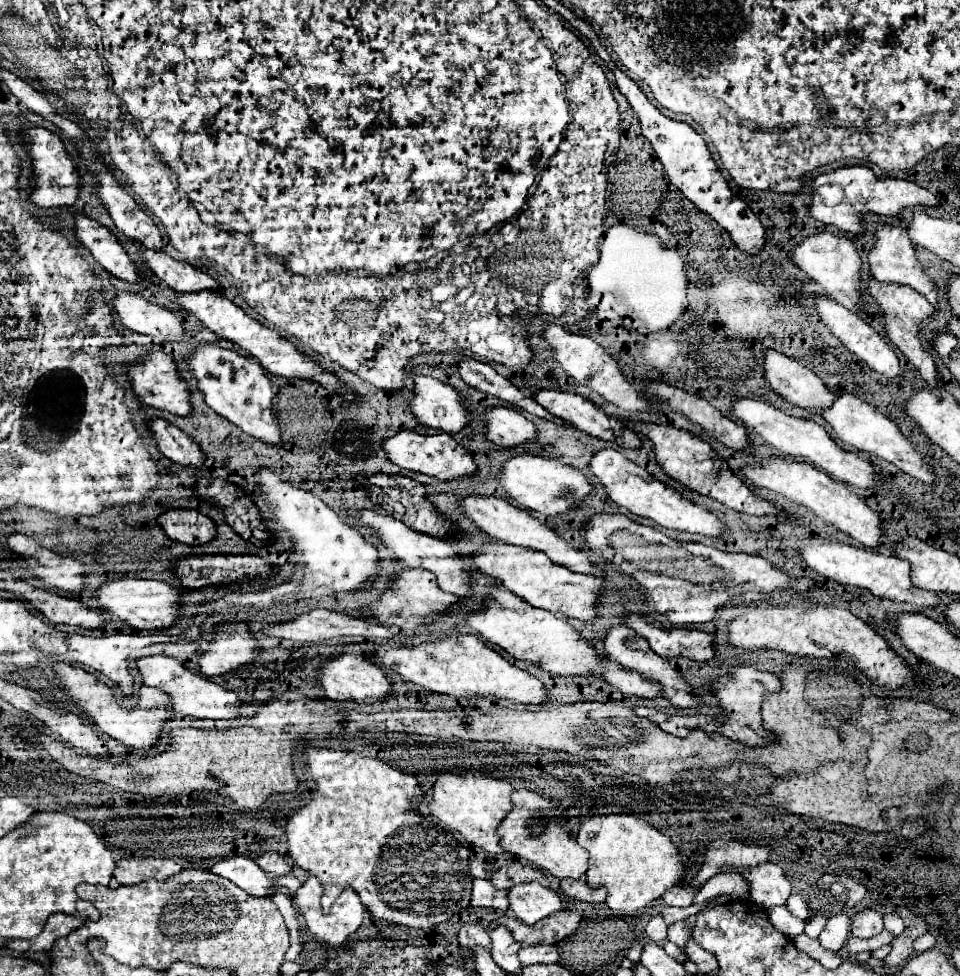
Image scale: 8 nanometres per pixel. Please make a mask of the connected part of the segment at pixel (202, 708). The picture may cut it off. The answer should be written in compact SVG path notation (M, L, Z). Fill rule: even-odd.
M156 654L156 656L146 656L146 658L138 658L136 660L136 668L142 676L142 682L146 686L154 686L160 692L168 694L170 698L170 712L176 716L194 716L194 718L236 718L240 716L236 706L240 704L240 698L228 690L222 688L218 684L214 684L212 680L204 678L200 672L196 670L188 670L184 668L180 662L176 662L174 658L168 658L164 654Z

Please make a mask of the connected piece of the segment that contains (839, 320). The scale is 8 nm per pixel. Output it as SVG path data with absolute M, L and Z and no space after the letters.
M812 296L812 302L814 302L816 314L818 314L820 320L828 326L828 330L830 330L838 340L842 340L842 344L844 344L850 352L854 352L862 362L866 362L872 370L876 370L876 372L880 372L880 374L884 374L884 376L888 376L888 378L896 378L896 376L902 372L900 366L898 366L898 356L896 356L896 352L890 348L890 344L888 344L876 330L872 330L864 320L860 320L858 314L850 312L848 308L840 306L838 302L834 302L834 300L826 298L826 296Z

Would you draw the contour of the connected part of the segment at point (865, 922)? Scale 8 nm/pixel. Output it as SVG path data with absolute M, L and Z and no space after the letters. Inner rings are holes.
M862 910L850 926L850 934L854 934L856 938L872 938L874 934L882 932L884 924L882 924L882 914L876 910Z

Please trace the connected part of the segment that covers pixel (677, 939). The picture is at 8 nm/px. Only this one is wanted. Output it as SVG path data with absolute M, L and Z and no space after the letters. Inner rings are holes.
M694 914L694 916L688 916L686 920L678 920L678 922L674 922L674 924L670 924L667 930L667 939L680 950L685 953L686 942L689 938L692 938L692 928L694 928L694 922L696 922L696 916L698 914Z

